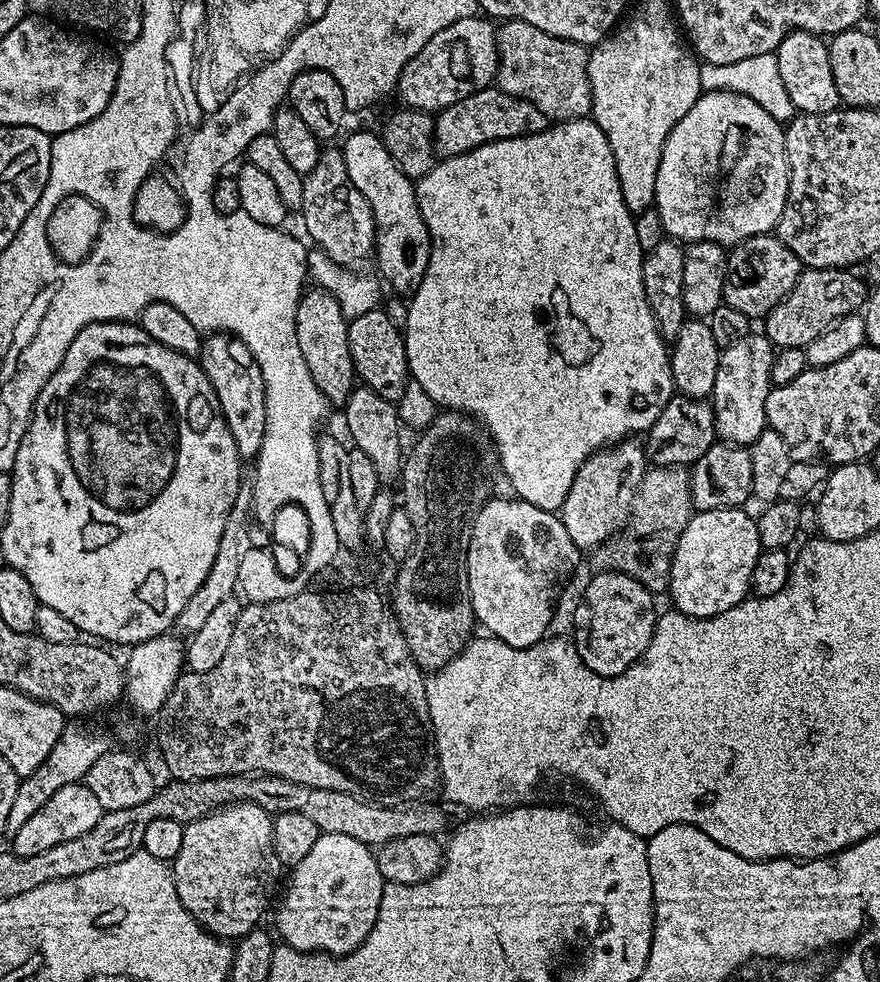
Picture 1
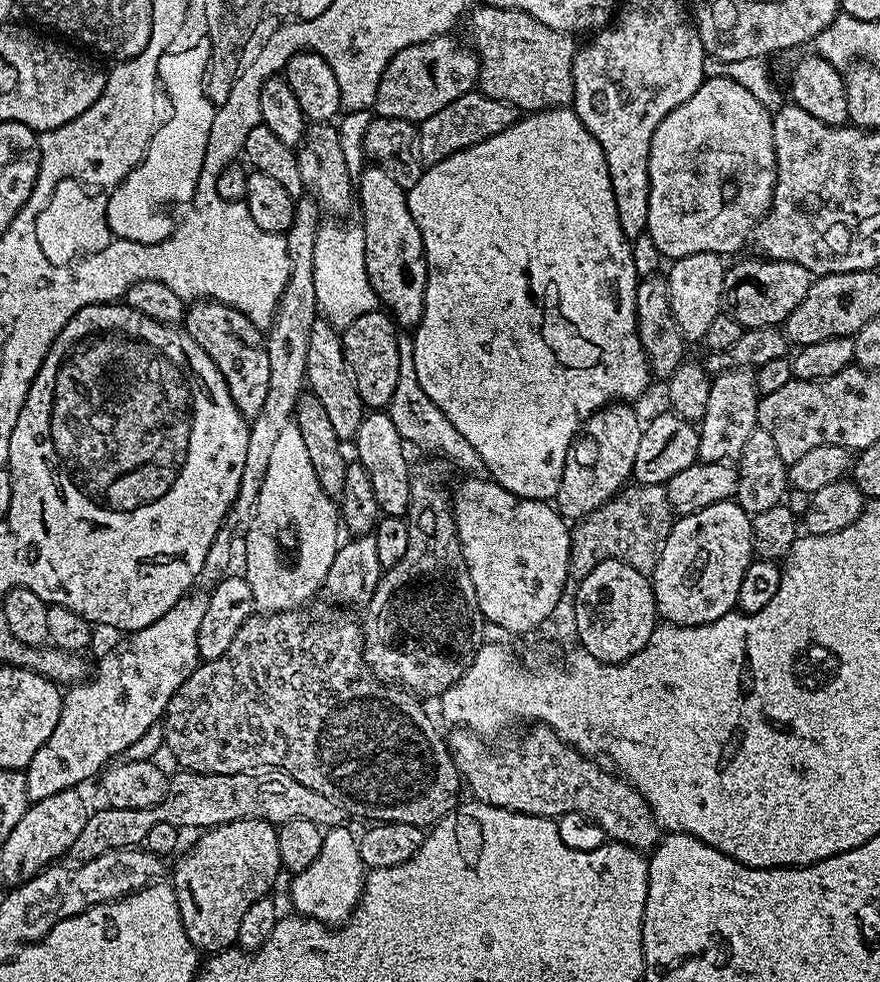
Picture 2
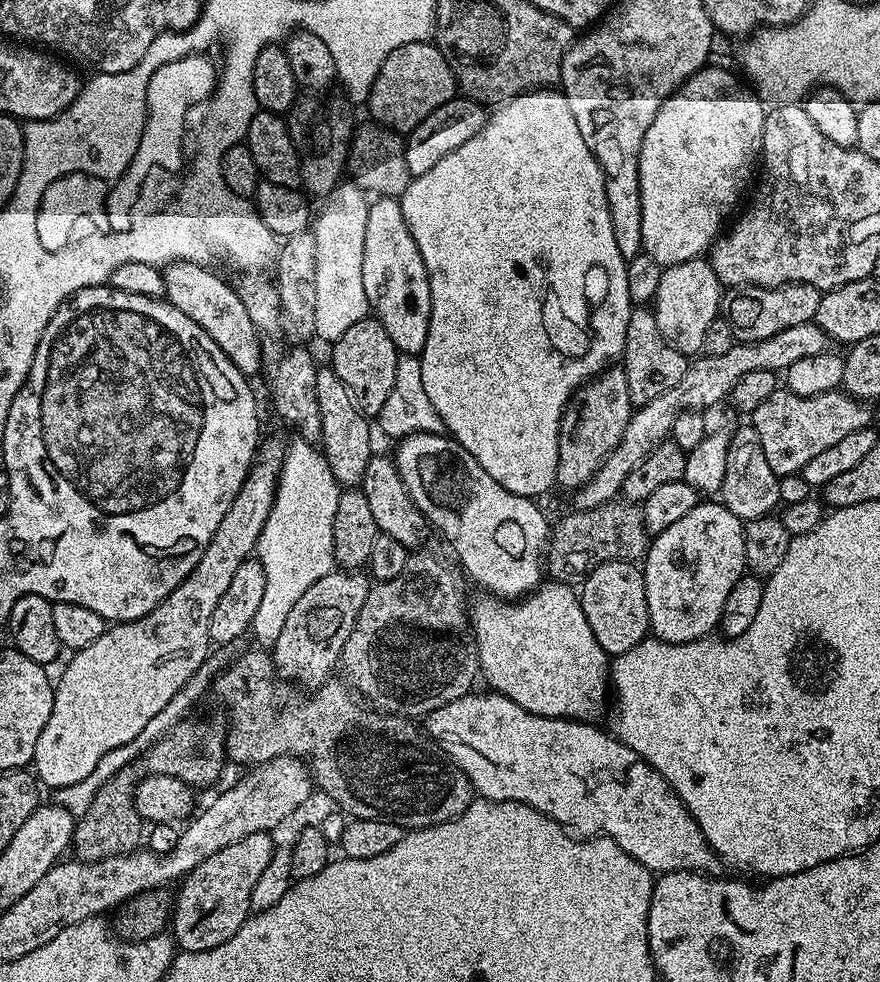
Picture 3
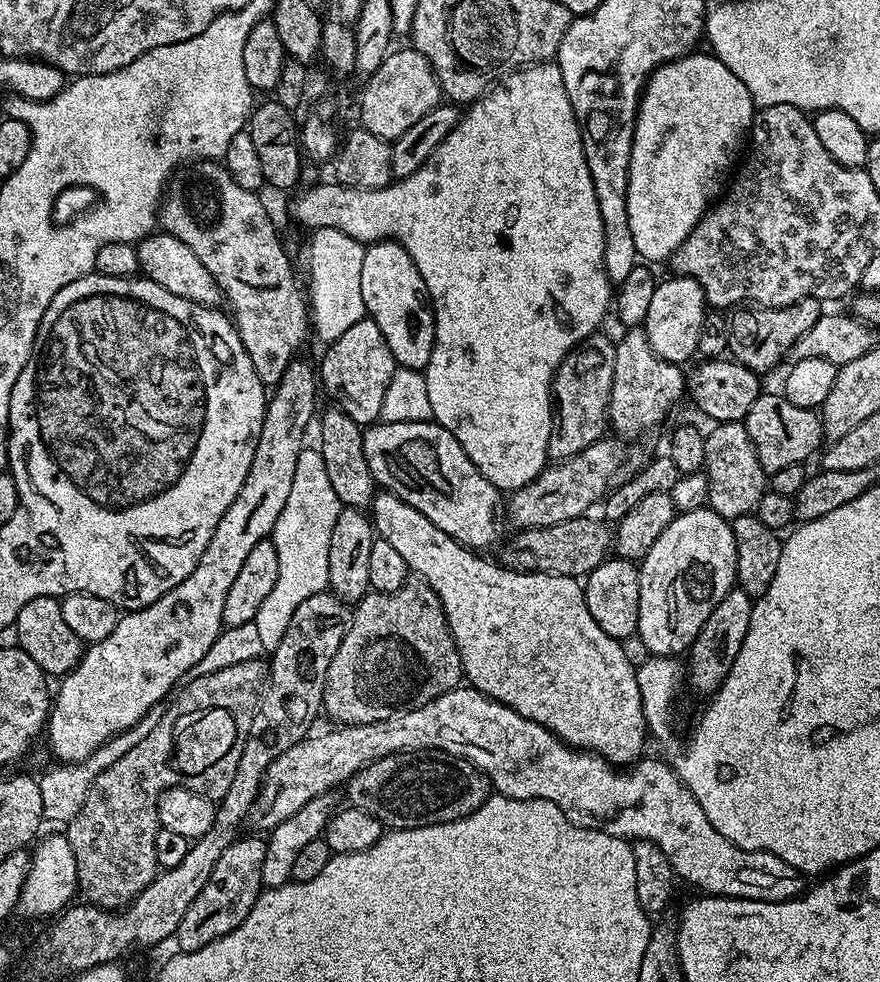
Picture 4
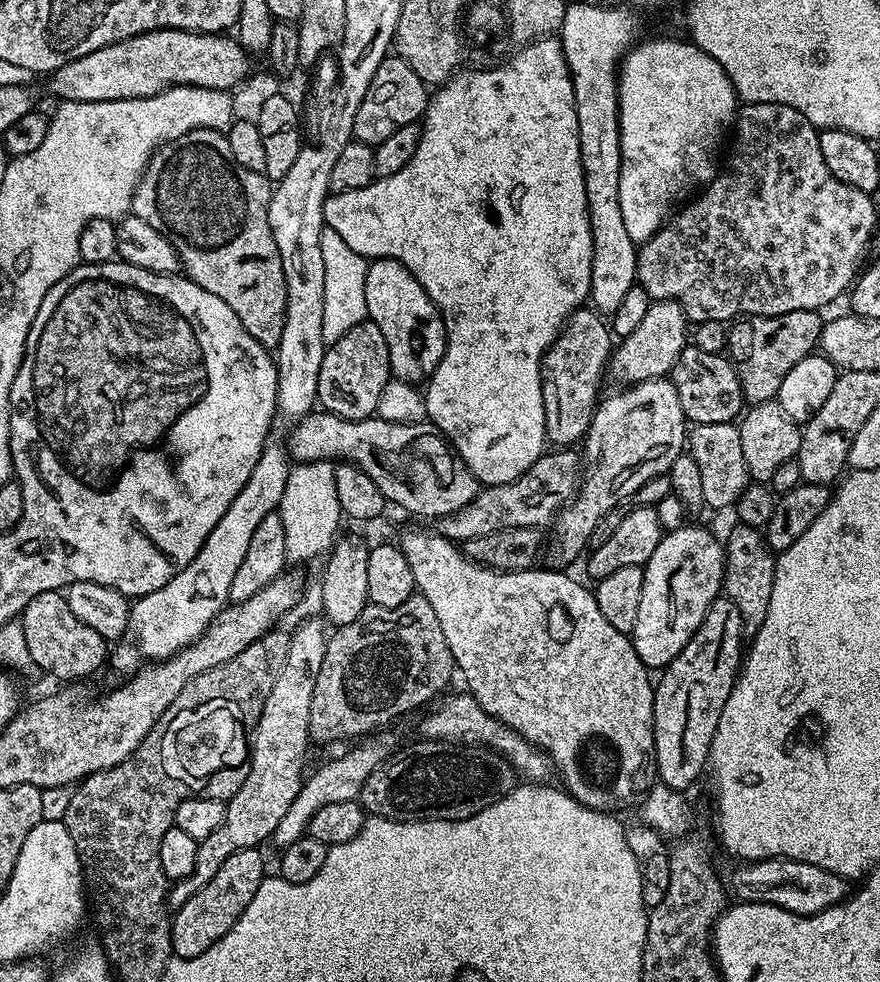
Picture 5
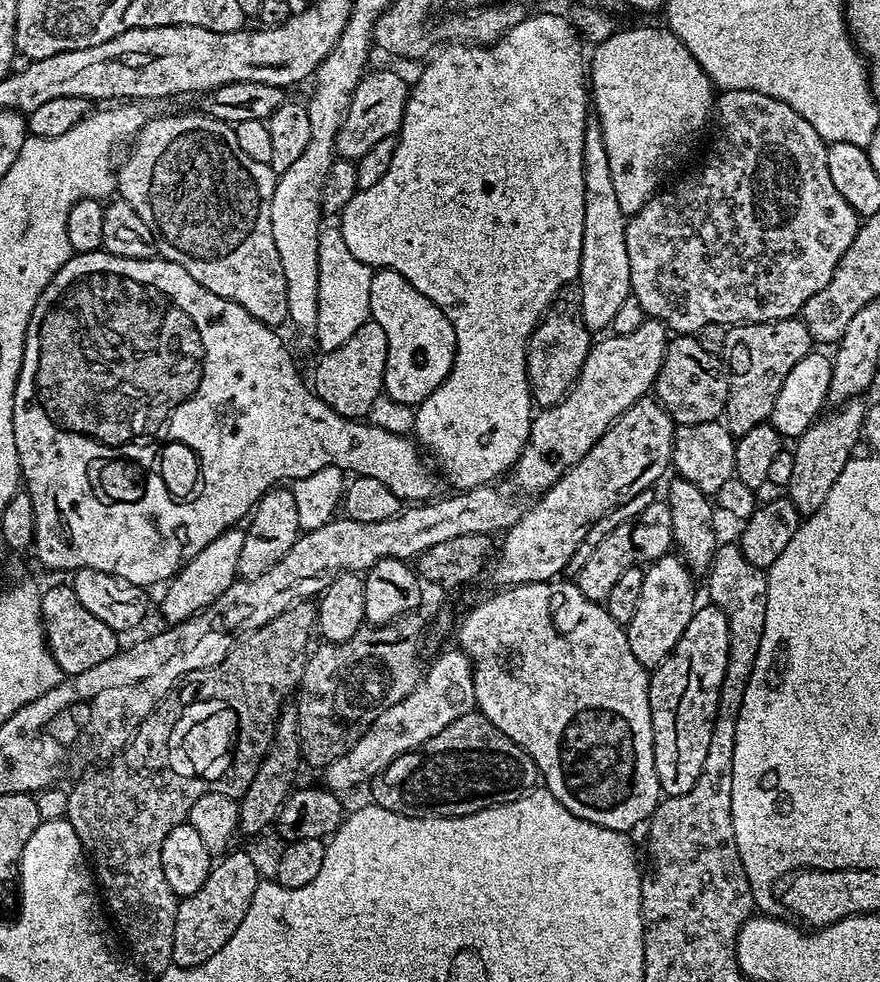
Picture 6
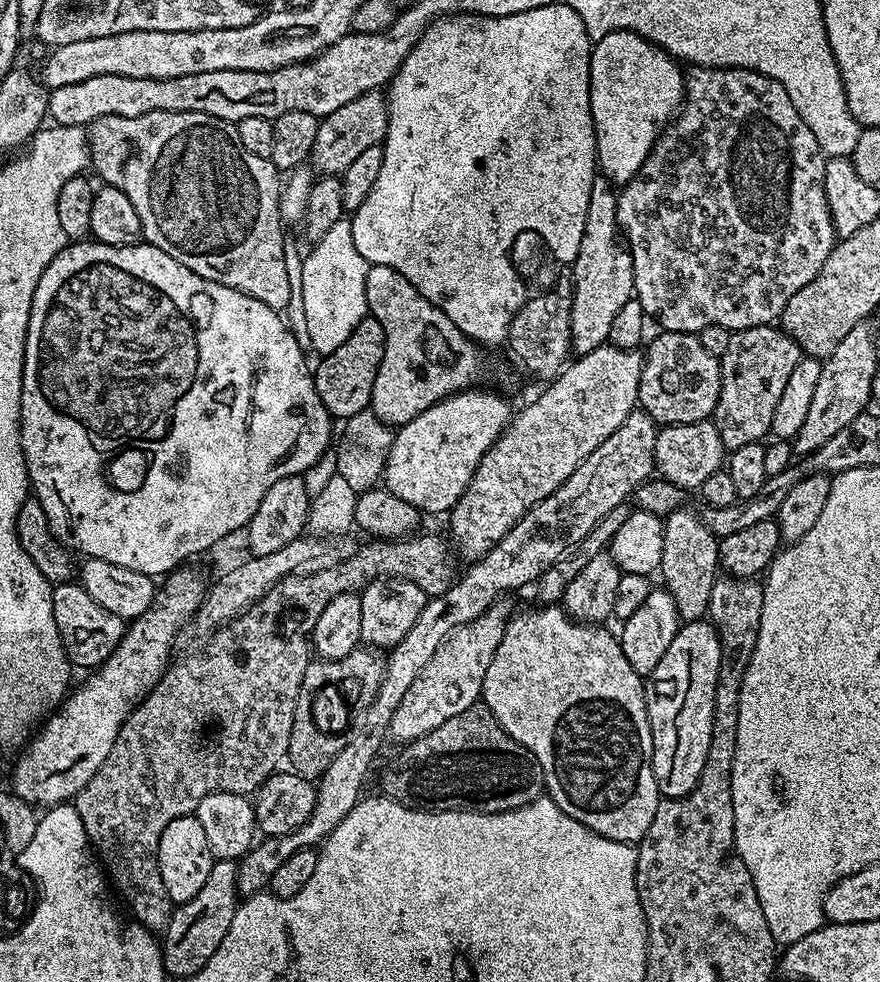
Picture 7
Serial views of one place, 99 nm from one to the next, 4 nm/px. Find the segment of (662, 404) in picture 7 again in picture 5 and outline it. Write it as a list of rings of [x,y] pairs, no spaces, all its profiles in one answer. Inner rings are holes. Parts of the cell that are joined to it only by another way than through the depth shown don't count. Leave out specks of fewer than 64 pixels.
[[[686,346],[678,362],[674,362],[670,379],[674,390],[678,392],[678,402],[682,402],[685,421],[693,425],[733,423],[745,407],[740,375],[727,355],[706,354],[706,350]]]

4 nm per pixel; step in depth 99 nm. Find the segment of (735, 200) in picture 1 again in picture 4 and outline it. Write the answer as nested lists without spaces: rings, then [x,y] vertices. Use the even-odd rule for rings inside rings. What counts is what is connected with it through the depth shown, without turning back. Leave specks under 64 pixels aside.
[[[699,52],[688,53],[682,59],[671,60],[670,63],[661,64],[650,75],[645,85],[645,90],[640,99],[639,110],[636,114],[634,142],[631,144],[630,173],[627,179],[626,210],[629,215],[629,227],[633,232],[633,241],[637,255],[647,263],[655,264],[662,260],[671,259],[678,246],[689,236],[690,230],[697,225],[701,217],[705,215],[713,202],[721,195],[725,187],[724,180],[736,158],[736,150],[742,142],[742,138],[749,133],[752,127],[752,119],[756,113],[753,99],[750,92],[743,85],[734,72],[730,70],[716,56],[711,53],[698,54]]]

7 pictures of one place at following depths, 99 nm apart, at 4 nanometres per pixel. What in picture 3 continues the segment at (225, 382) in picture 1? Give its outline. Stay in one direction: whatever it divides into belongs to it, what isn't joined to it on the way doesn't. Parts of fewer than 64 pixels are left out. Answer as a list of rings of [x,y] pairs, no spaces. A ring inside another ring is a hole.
[[[177,260],[175,264],[163,265],[164,296],[182,314],[189,316],[193,322],[198,322],[214,342],[238,366],[243,376],[255,377],[255,372],[261,371],[264,356],[260,353],[262,337],[254,322],[250,322],[250,314],[246,306],[242,306],[242,298],[235,287],[232,288],[219,276],[219,271],[211,267],[195,264],[189,260]]]

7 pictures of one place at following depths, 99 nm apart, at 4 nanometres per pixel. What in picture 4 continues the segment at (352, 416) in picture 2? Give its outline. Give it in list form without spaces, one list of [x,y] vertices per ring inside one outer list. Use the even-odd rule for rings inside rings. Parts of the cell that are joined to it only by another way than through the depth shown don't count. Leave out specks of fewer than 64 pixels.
[[[328,406],[328,409],[321,411],[318,416],[318,428],[320,424],[320,448],[318,455],[324,463],[324,472],[330,477],[330,486],[334,486],[334,494],[338,494],[341,505],[345,508],[367,509],[371,505],[372,499],[376,497],[378,485],[370,474],[370,466],[366,462],[364,453],[364,428],[350,414],[346,414],[341,408]]]

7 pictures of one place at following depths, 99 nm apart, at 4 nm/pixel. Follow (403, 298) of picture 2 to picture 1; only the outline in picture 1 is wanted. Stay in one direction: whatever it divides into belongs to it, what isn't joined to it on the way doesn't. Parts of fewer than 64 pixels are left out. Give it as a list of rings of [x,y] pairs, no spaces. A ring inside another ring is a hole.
[[[352,132],[343,137],[344,165],[350,174],[350,182],[362,190],[362,198],[370,202],[376,227],[374,261],[382,275],[397,293],[404,294],[419,288],[422,278],[428,274],[428,259],[432,253],[432,239],[428,224],[422,218],[417,185],[390,158],[383,139],[372,132]]]

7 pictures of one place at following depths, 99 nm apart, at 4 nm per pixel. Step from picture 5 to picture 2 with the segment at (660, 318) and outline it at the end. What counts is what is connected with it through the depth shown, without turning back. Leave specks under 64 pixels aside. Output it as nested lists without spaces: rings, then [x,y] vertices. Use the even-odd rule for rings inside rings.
[[[718,253],[689,254],[671,261],[672,269],[666,272],[668,289],[670,290],[670,310],[674,310],[674,322],[678,322],[678,330],[685,341],[703,341],[706,329],[712,325],[714,318],[722,311],[722,297],[724,294],[724,274],[726,271],[725,257]]]

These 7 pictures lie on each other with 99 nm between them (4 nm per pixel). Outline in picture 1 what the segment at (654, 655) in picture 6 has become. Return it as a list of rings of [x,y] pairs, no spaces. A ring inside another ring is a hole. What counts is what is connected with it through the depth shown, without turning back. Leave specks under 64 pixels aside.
[[[719,508],[696,512],[690,518],[686,530],[682,530],[682,538],[678,538],[670,566],[667,595],[672,596],[671,607],[675,611],[694,618],[710,618],[738,606],[749,595],[754,566],[762,549],[755,519],[746,513],[744,508]]]

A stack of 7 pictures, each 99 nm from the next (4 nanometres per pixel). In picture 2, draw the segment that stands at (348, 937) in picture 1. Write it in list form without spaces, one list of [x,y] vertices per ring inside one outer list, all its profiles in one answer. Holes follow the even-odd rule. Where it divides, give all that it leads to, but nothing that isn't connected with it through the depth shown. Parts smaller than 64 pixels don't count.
[[[347,825],[329,828],[325,831],[321,853],[304,871],[295,873],[292,886],[290,888],[290,898],[293,908],[299,915],[305,916],[308,919],[317,920],[329,926],[340,926],[347,923],[351,919],[357,905],[360,901],[360,896],[364,891],[364,877],[366,869],[361,860],[361,855],[358,854],[357,837],[355,831],[348,829]]]

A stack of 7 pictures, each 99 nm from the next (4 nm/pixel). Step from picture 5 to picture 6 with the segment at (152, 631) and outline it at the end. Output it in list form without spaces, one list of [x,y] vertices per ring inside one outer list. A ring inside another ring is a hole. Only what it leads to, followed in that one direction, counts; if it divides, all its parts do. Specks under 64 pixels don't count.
[[[243,527],[226,529],[222,534],[218,534],[218,538],[214,538],[214,542],[210,542],[210,546],[206,546],[206,550],[198,550],[196,557],[167,581],[163,589],[164,601],[160,604],[160,612],[168,619],[169,625],[181,624],[182,621],[190,619],[195,612],[210,606],[234,583],[238,578],[236,567],[238,554],[242,554],[243,541]]]

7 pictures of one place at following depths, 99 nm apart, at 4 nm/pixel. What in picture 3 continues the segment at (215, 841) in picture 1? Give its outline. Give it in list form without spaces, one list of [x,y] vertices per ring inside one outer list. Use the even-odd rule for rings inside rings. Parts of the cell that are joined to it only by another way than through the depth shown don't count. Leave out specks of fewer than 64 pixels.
[[[266,832],[246,834],[246,838],[226,846],[226,850],[210,854],[206,862],[179,881],[180,893],[175,893],[170,921],[170,932],[179,951],[214,950],[214,946],[222,946],[244,925],[252,912],[250,894],[274,851],[272,838]]]

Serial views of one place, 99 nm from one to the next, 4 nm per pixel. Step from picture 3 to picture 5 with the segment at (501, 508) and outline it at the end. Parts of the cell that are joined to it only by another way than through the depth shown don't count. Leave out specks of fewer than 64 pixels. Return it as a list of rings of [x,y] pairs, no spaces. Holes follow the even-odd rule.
[[[323,410],[313,411],[299,420],[291,429],[292,444],[290,443],[290,456],[293,461],[323,460],[325,462],[347,462],[357,464],[382,490],[385,501],[397,504],[416,516],[432,516],[439,518],[449,516],[476,497],[478,481],[476,473],[471,472],[456,454],[456,449],[446,439],[444,433],[438,431],[431,422],[418,424],[399,424],[394,421],[384,421],[379,418],[367,420],[344,420]]]

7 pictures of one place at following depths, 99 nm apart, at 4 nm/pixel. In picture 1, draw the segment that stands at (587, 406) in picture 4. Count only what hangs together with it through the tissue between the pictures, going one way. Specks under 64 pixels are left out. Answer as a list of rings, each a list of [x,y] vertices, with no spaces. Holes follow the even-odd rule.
[[[639,439],[621,440],[618,444],[592,453],[579,468],[578,474],[573,476],[566,502],[560,507],[558,515],[576,548],[599,548],[611,536],[615,536],[628,521],[628,513],[632,510],[638,486],[650,467],[645,445],[636,440]]]

